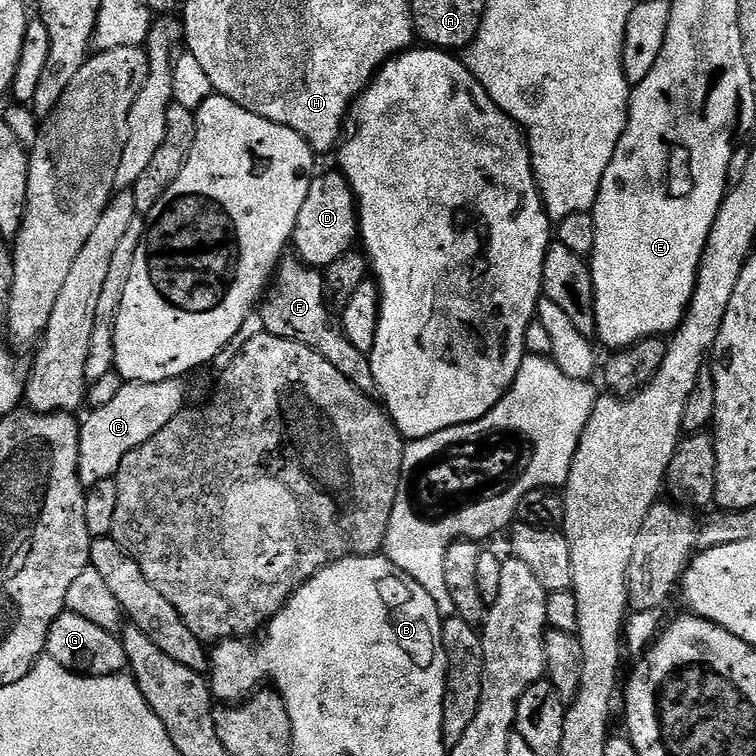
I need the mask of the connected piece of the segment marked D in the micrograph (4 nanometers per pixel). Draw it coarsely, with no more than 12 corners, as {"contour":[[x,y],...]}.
{"contour":[[339,170],[298,210],[299,259],[327,269],[358,240],[358,201]]}

